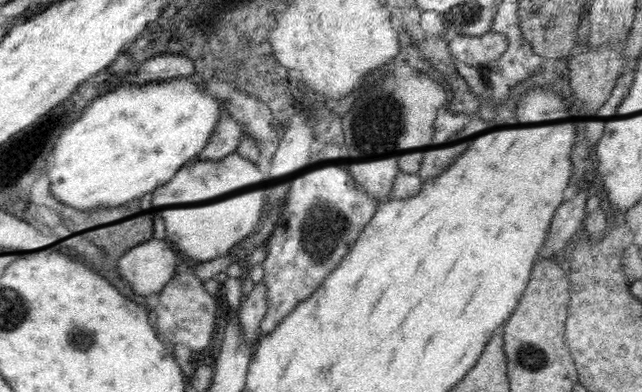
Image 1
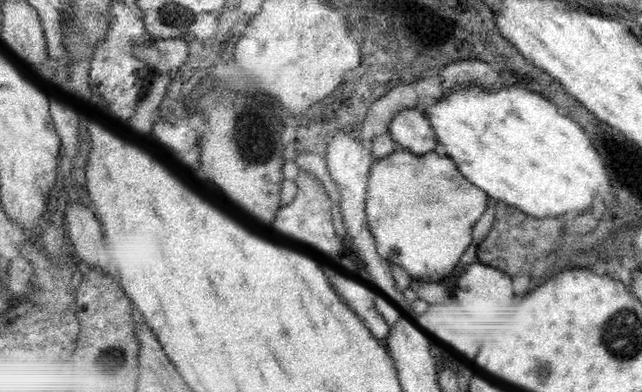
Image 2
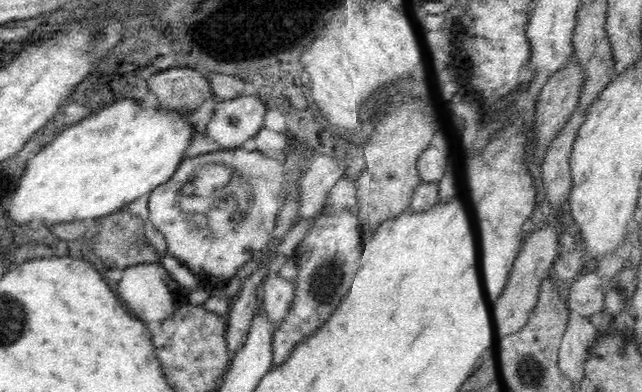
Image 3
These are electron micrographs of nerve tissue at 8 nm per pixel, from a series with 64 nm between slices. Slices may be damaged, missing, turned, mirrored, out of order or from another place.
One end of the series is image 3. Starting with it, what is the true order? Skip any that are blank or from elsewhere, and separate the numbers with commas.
3, 2, 1

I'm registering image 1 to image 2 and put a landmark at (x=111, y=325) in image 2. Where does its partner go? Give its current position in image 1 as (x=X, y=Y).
(x=536, y=325)

